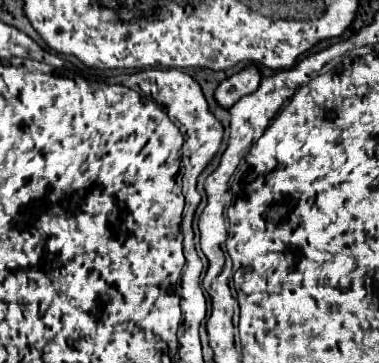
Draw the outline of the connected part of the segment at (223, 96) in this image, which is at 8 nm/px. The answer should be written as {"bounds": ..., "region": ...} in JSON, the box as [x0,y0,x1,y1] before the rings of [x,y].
{"bounds":[215,66,261,108],"region":[[[247,66],[231,78],[223,80],[215,90],[215,98],[223,108],[231,108],[241,96],[251,94],[261,84],[261,72],[257,66]]]}

